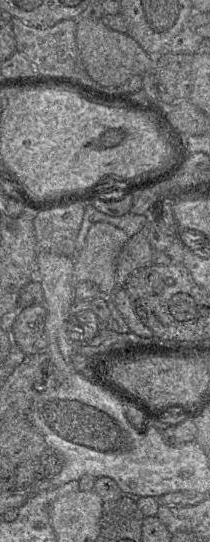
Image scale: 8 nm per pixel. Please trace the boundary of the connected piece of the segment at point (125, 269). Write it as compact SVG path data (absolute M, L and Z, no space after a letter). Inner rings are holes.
M142 232L129 237L117 259L116 287L124 287L128 277L136 270L153 264L153 249Z

